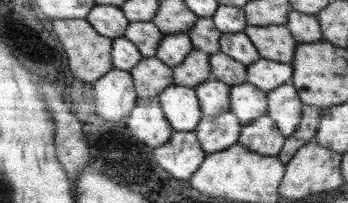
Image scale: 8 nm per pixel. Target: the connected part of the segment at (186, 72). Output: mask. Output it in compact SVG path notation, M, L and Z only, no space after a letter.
M193 49L181 64L172 69L173 85L196 87L211 78L210 54Z

